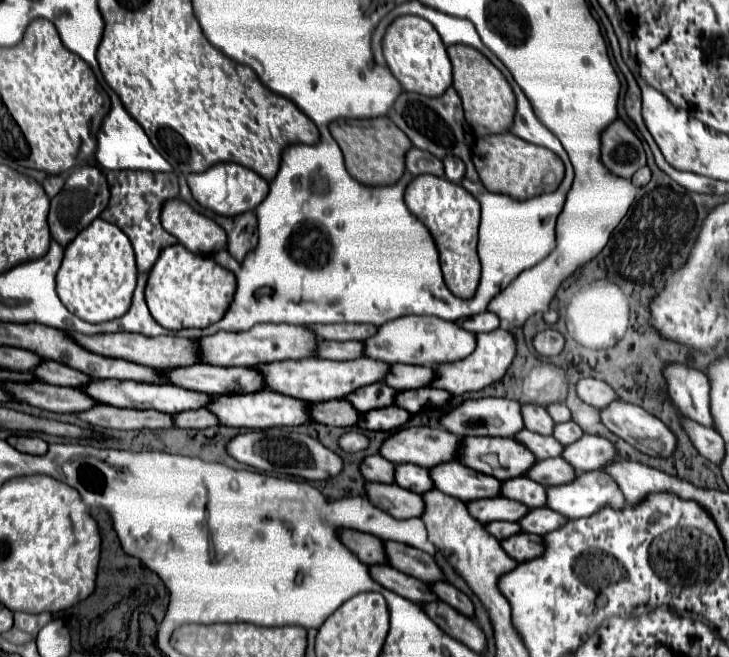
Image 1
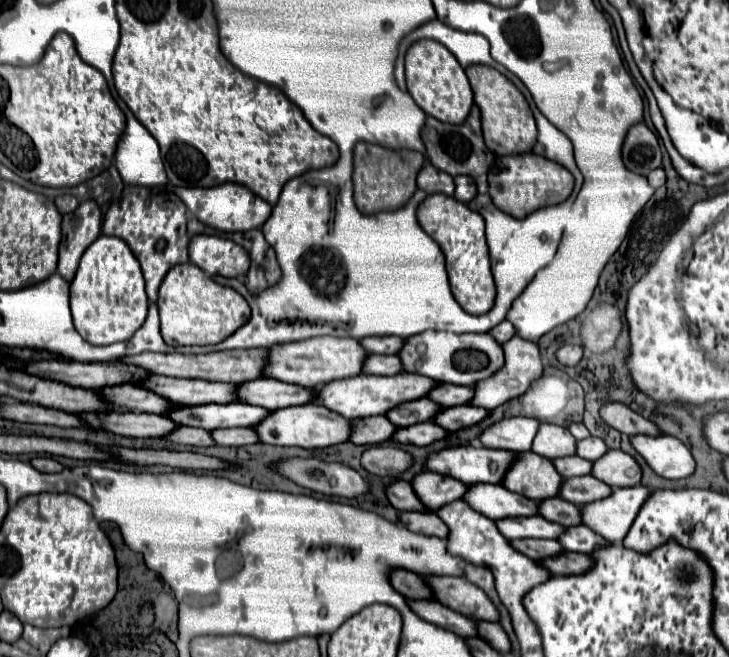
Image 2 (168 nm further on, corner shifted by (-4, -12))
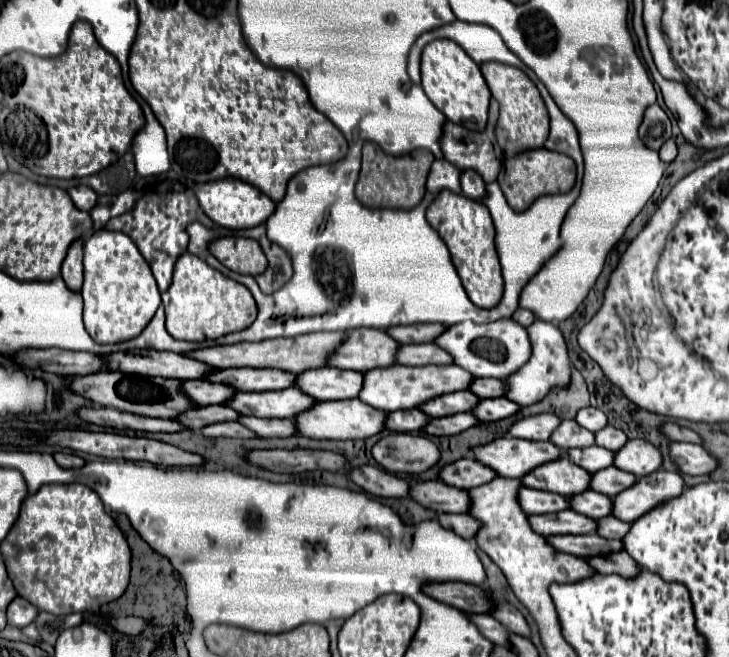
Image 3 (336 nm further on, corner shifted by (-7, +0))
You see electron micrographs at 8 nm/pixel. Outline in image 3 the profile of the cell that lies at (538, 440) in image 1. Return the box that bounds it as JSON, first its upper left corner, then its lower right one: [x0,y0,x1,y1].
[568,446,614,472]

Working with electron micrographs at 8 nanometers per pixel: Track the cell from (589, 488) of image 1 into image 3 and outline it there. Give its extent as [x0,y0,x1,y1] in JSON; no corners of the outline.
[612,470,684,522]

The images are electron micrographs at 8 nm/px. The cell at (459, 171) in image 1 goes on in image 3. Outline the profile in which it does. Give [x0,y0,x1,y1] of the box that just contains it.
[460,170,484,200]

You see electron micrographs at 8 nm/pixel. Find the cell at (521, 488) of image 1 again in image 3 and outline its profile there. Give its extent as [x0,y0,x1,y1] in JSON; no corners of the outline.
[568,490,612,520]

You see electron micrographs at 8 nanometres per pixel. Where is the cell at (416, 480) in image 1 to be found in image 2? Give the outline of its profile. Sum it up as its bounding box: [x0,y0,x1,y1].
[411,470,469,512]

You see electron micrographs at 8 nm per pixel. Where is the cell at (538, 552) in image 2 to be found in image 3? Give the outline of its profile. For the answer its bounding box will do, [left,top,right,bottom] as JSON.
[546,534,620,556]

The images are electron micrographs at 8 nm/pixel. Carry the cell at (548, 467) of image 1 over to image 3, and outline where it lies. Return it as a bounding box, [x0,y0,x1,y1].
[590,466,636,498]

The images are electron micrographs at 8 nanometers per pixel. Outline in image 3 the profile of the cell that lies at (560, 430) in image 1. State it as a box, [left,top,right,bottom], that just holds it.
[594,426,628,452]

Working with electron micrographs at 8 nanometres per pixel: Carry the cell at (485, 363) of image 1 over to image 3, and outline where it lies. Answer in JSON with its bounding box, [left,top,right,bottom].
[504,320,570,406]

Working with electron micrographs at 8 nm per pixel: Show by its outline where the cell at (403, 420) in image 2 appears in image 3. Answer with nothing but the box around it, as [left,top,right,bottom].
[418,392,478,418]

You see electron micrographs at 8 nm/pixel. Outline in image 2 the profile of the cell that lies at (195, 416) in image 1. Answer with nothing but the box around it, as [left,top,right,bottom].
[213,428,259,446]

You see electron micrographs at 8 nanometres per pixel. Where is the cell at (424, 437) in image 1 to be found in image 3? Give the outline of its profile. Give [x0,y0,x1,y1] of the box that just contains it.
[472,438,562,478]

